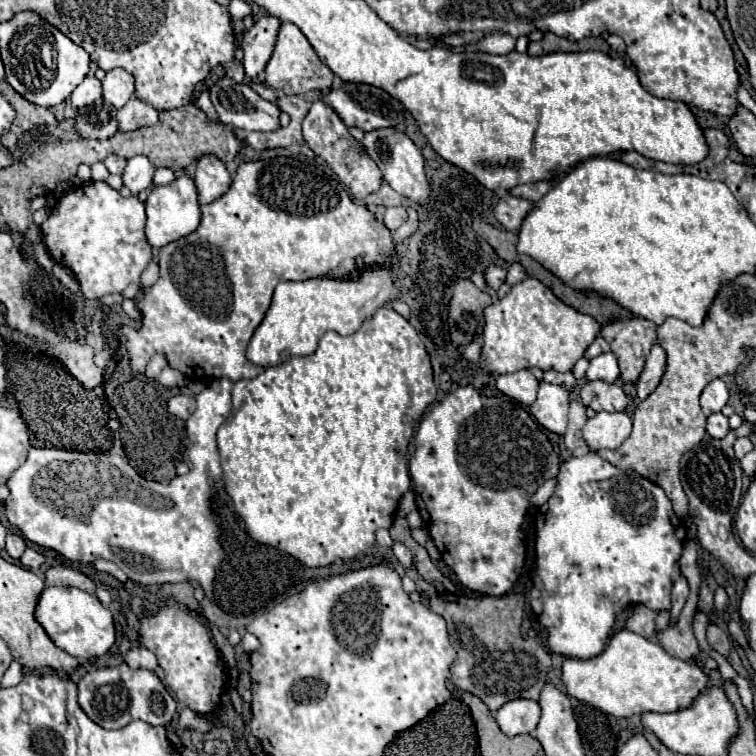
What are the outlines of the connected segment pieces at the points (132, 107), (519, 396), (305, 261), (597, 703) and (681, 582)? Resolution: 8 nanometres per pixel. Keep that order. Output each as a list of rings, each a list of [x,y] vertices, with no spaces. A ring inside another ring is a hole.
[[[130,98],[130,102],[116,112],[116,122],[120,132],[132,132],[144,126],[152,126],[158,122],[158,112],[138,98]]]
[[[518,370],[514,374],[502,374],[496,380],[496,388],[508,398],[530,406],[536,400],[538,380],[530,370]]]
[[[280,156],[280,158],[270,158],[270,160],[242,162],[238,166],[238,172],[232,180],[230,190],[224,196],[220,196],[216,202],[202,206],[202,222],[200,222],[198,230],[192,232],[190,236],[184,236],[184,238],[170,242],[164,248],[160,248],[160,278],[158,278],[156,284],[148,286],[148,288],[142,286],[136,294],[136,300],[134,300],[134,304],[136,304],[140,316],[142,316],[140,328],[132,330],[130,326],[122,326],[122,334],[126,338],[126,350],[128,350],[128,356],[130,356],[130,370],[132,370],[132,374],[144,374],[150,358],[154,354],[164,354],[164,358],[168,360],[168,366],[180,370],[184,376],[186,376],[186,368],[188,368],[194,374],[204,374],[208,378],[228,378],[230,382],[238,382],[238,380],[244,380],[244,378],[256,378],[256,374],[260,374],[264,368],[252,364],[246,358],[246,346],[248,346],[254,330],[262,322],[266,310],[270,308],[270,300],[272,300],[276,284],[280,280],[308,280],[308,278],[314,278],[314,276],[336,276],[336,278],[340,278],[340,276],[350,274],[356,268],[366,268],[370,264],[380,264],[380,266],[390,266],[390,268],[398,266],[398,254],[396,254],[390,230],[382,222],[378,222],[366,206],[354,204],[348,190],[338,180],[326,178],[324,174],[320,176],[314,166],[310,166],[308,162],[296,160],[296,158]]]
[[[630,630],[614,634],[596,658],[564,658],[560,680],[568,696],[616,718],[632,718],[644,712],[676,712],[690,706],[708,684],[708,676],[694,662],[678,660],[666,654],[662,646]]]
[[[680,576],[672,588],[672,608],[670,608],[670,624],[672,626],[676,624],[676,618],[678,618],[680,610],[684,608],[686,598],[688,598],[688,582],[684,576]]]

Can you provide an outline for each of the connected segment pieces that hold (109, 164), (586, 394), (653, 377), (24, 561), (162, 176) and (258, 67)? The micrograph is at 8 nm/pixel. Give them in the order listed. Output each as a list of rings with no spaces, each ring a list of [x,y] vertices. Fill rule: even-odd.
[[[112,154],[112,156],[108,156],[104,160],[104,164],[106,164],[106,168],[108,168],[110,174],[123,174],[126,166],[126,158],[120,158],[120,156]]]
[[[586,382],[586,386],[580,390],[580,398],[584,406],[592,408],[594,412],[622,412],[628,408],[628,398],[624,390],[618,384],[608,382]]]
[[[654,344],[646,358],[646,366],[636,382],[636,392],[638,392],[640,400],[646,400],[656,390],[656,386],[660,384],[660,380],[664,376],[664,370],[666,370],[664,348],[660,344]]]
[[[26,548],[26,552],[20,558],[20,564],[30,568],[30,570],[36,570],[36,568],[40,568],[44,564],[44,556],[40,552],[32,550],[32,548]]]
[[[158,168],[158,170],[154,172],[152,188],[154,188],[154,186],[158,186],[158,184],[168,184],[168,182],[172,182],[174,178],[176,178],[176,174],[174,174],[170,168]]]
[[[262,16],[256,24],[244,34],[242,50],[244,50],[244,72],[248,78],[256,78],[264,72],[272,50],[276,46],[276,36],[282,20],[276,16]]]

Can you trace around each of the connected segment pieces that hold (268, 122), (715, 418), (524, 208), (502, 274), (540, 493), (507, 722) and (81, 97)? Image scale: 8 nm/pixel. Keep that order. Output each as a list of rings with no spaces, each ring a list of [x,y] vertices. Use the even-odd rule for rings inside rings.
[[[222,78],[210,88],[210,98],[224,124],[256,132],[280,128],[280,108],[258,96],[248,84]]]
[[[710,414],[708,416],[708,426],[706,426],[708,434],[712,438],[724,438],[728,432],[730,432],[730,426],[728,426],[728,418],[724,414]]]
[[[504,194],[502,198],[498,198],[496,206],[494,206],[494,216],[496,220],[506,228],[516,232],[520,228],[522,218],[526,216],[526,212],[530,210],[530,202],[512,194]]]
[[[492,266],[492,268],[486,270],[486,280],[488,280],[488,284],[490,284],[494,290],[498,290],[500,284],[506,280],[506,270],[500,268],[500,266]]]
[[[550,478],[548,482],[544,482],[544,484],[534,492],[534,496],[530,498],[530,506],[532,506],[532,502],[534,502],[532,508],[538,508],[538,506],[546,504],[548,498],[552,496],[552,490],[554,490],[554,488],[556,488],[556,478]]]
[[[524,698],[506,702],[496,714],[496,722],[506,736],[534,734],[538,720],[540,720],[540,704]]]
[[[90,74],[72,92],[72,106],[82,108],[82,106],[88,106],[88,104],[92,104],[94,100],[100,100],[100,98],[102,98],[102,84],[96,76]]]

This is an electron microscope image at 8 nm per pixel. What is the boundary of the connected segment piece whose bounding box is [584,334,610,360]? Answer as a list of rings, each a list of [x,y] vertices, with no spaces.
[[[598,334],[598,336],[596,336],[596,340],[590,344],[590,348],[586,350],[586,354],[584,354],[584,356],[586,356],[588,360],[592,360],[592,358],[596,358],[598,354],[602,354],[602,352],[608,352],[608,350],[610,350],[608,342],[606,342],[606,340],[604,340],[604,338]]]

